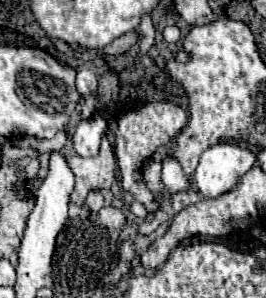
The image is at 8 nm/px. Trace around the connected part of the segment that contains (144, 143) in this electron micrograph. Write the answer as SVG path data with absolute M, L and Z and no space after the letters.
M156 101L156 103L148 103L144 107L136 107L132 111L126 111L120 121L118 121L118 135L116 135L116 159L120 165L120 175L122 175L122 187L126 193L132 193L134 199L138 203L142 203L148 213L154 213L162 201L158 201L150 189L146 187L146 183L138 183L138 173L144 167L144 161L162 145L166 145L172 137L176 137L182 127L186 125L188 115L182 107L172 105L172 103L164 103L164 101Z

